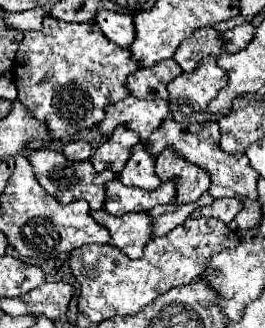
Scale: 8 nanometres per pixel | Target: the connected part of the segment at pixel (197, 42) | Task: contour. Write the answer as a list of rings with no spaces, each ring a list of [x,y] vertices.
[[[199,28],[199,30],[195,30],[195,34],[191,38],[187,38],[177,48],[173,58],[177,60],[177,64],[185,72],[191,72],[207,56],[221,58],[221,56],[229,54],[223,46],[225,46],[225,40],[221,38],[219,30],[215,30],[215,28]]]

